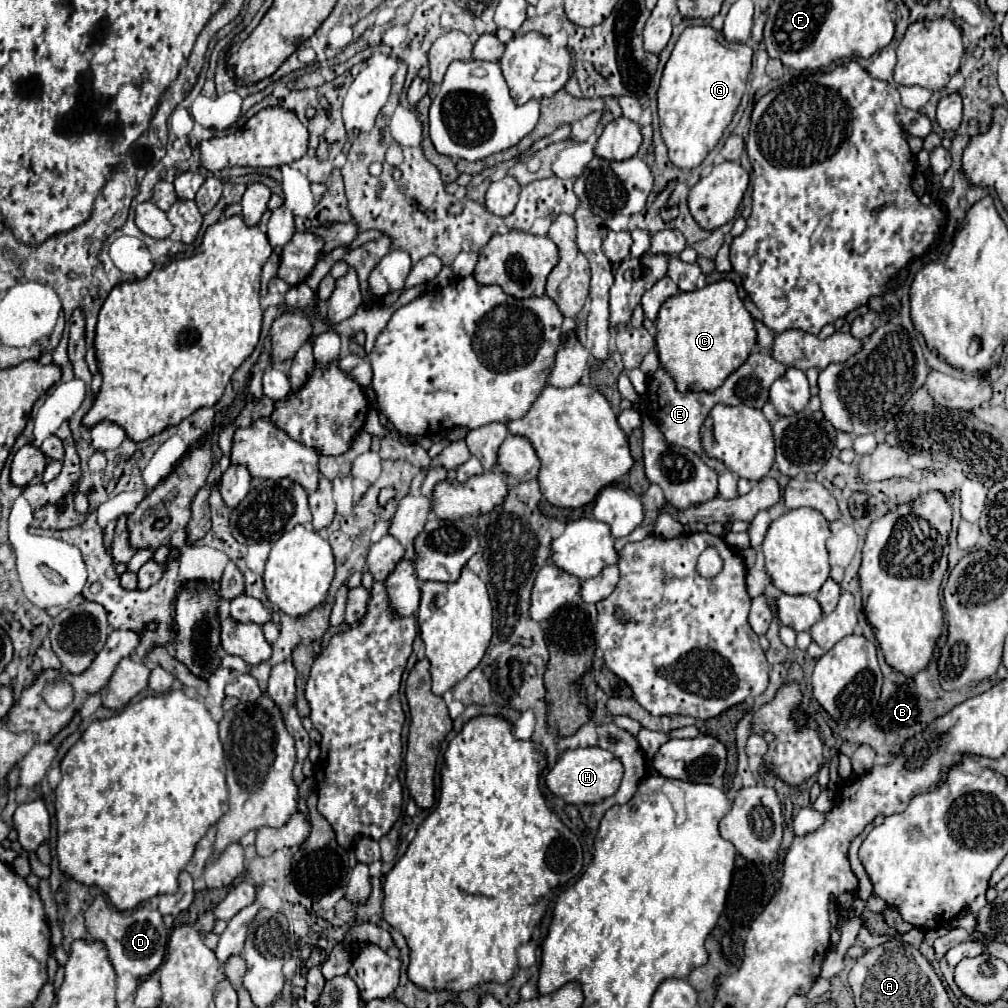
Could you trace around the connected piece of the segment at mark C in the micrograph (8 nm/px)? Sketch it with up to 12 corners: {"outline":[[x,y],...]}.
{"outline":[[731,280],[667,298],[655,350],[679,392],[713,392],[751,354]]}

